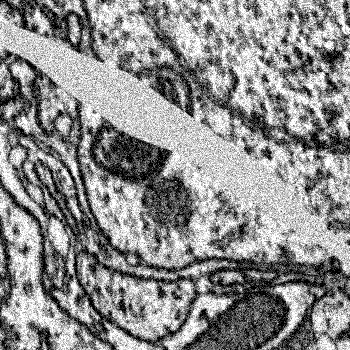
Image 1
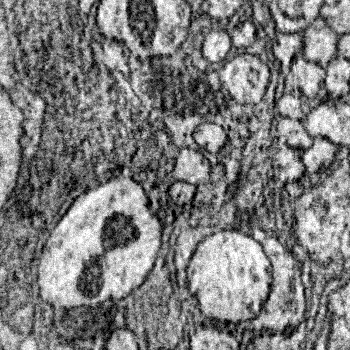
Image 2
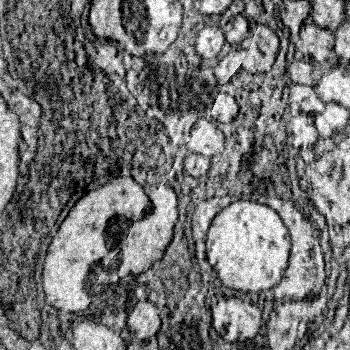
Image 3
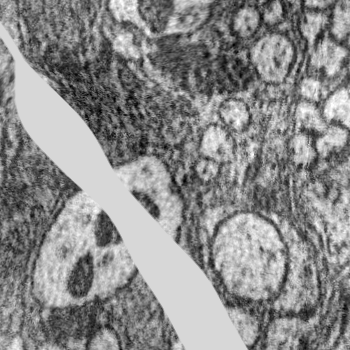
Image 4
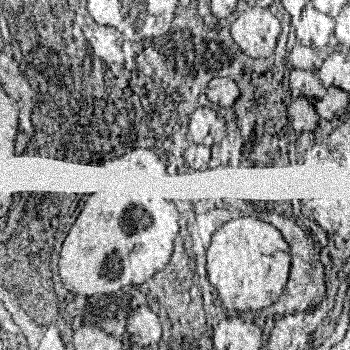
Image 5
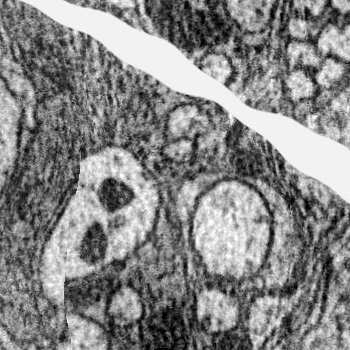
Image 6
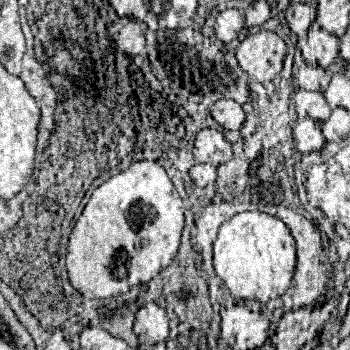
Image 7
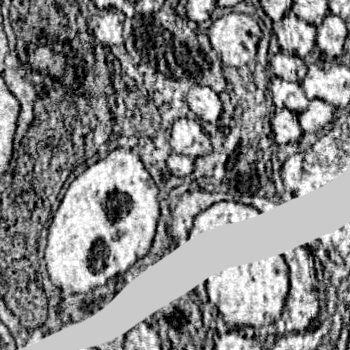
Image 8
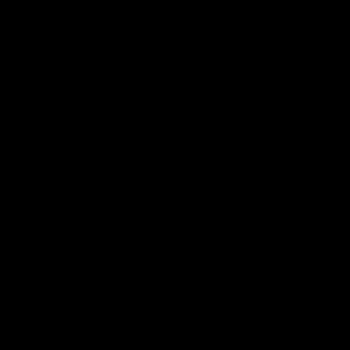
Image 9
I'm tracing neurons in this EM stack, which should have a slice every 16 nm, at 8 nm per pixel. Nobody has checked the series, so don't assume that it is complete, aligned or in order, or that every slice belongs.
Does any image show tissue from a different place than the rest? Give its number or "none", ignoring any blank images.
1

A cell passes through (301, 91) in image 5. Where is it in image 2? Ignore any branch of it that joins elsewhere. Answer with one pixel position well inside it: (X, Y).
(291, 133)

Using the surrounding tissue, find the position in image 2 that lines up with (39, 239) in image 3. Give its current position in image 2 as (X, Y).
(36, 235)

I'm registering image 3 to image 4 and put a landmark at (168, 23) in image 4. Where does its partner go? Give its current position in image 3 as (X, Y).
(149, 36)

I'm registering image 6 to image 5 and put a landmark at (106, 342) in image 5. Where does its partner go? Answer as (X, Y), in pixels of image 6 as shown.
(87, 327)

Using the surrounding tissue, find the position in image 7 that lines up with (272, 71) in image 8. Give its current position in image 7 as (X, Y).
(296, 83)

